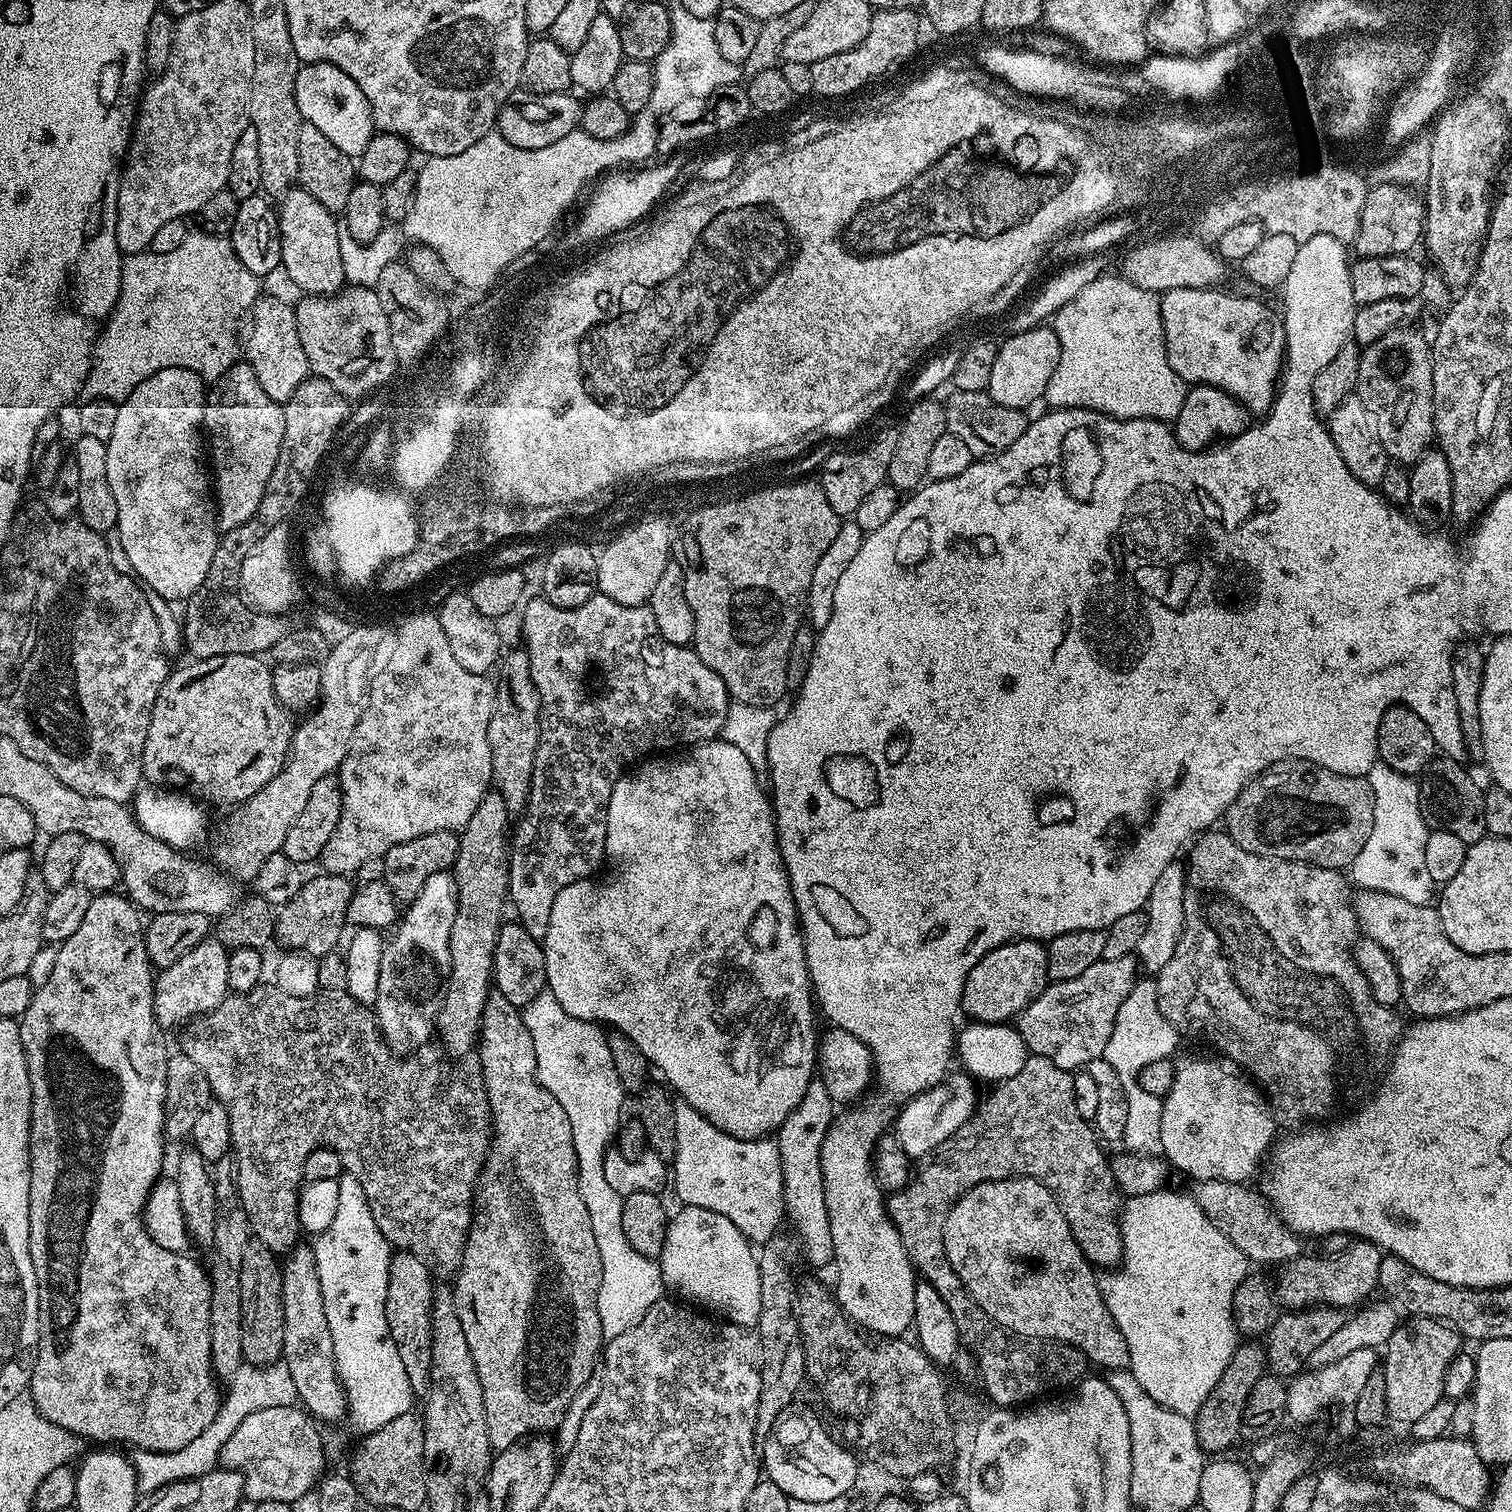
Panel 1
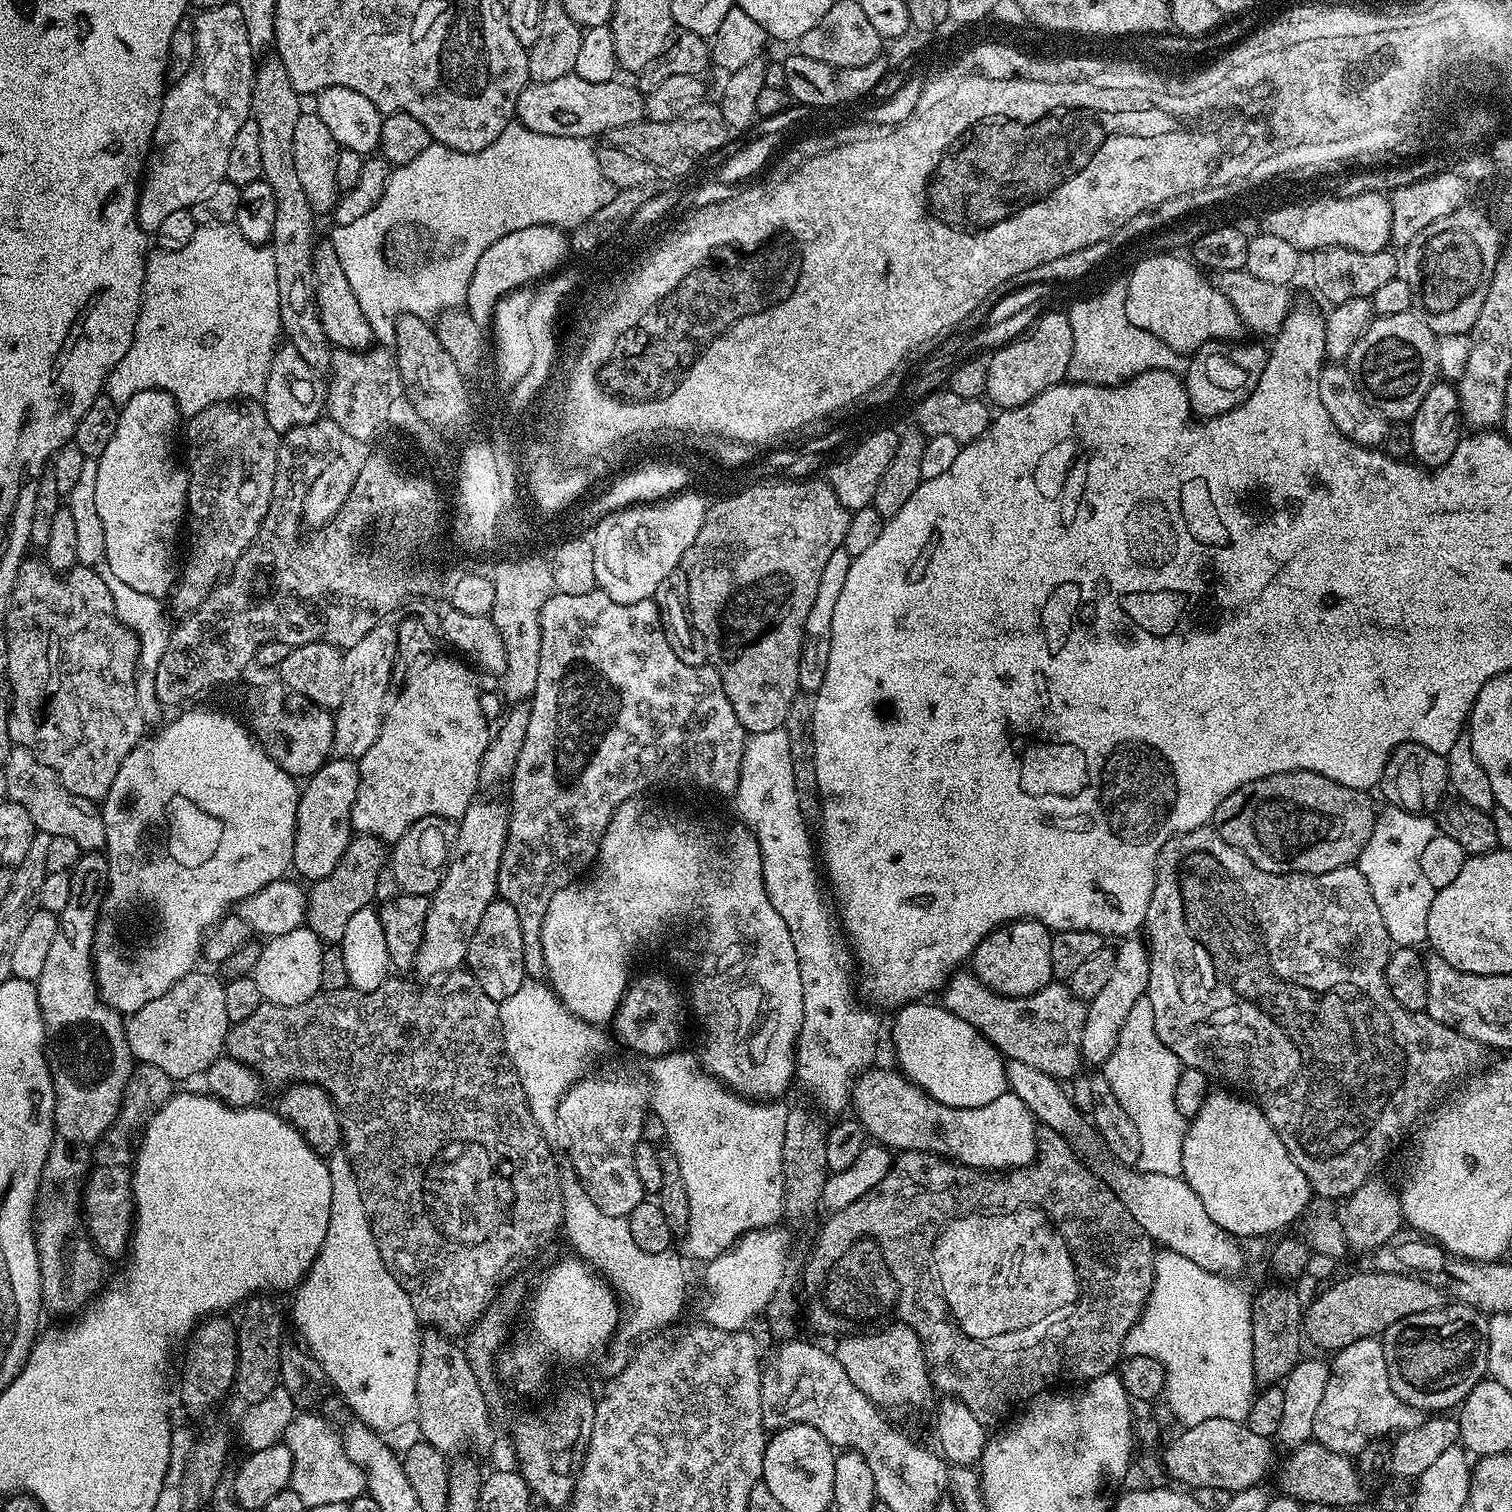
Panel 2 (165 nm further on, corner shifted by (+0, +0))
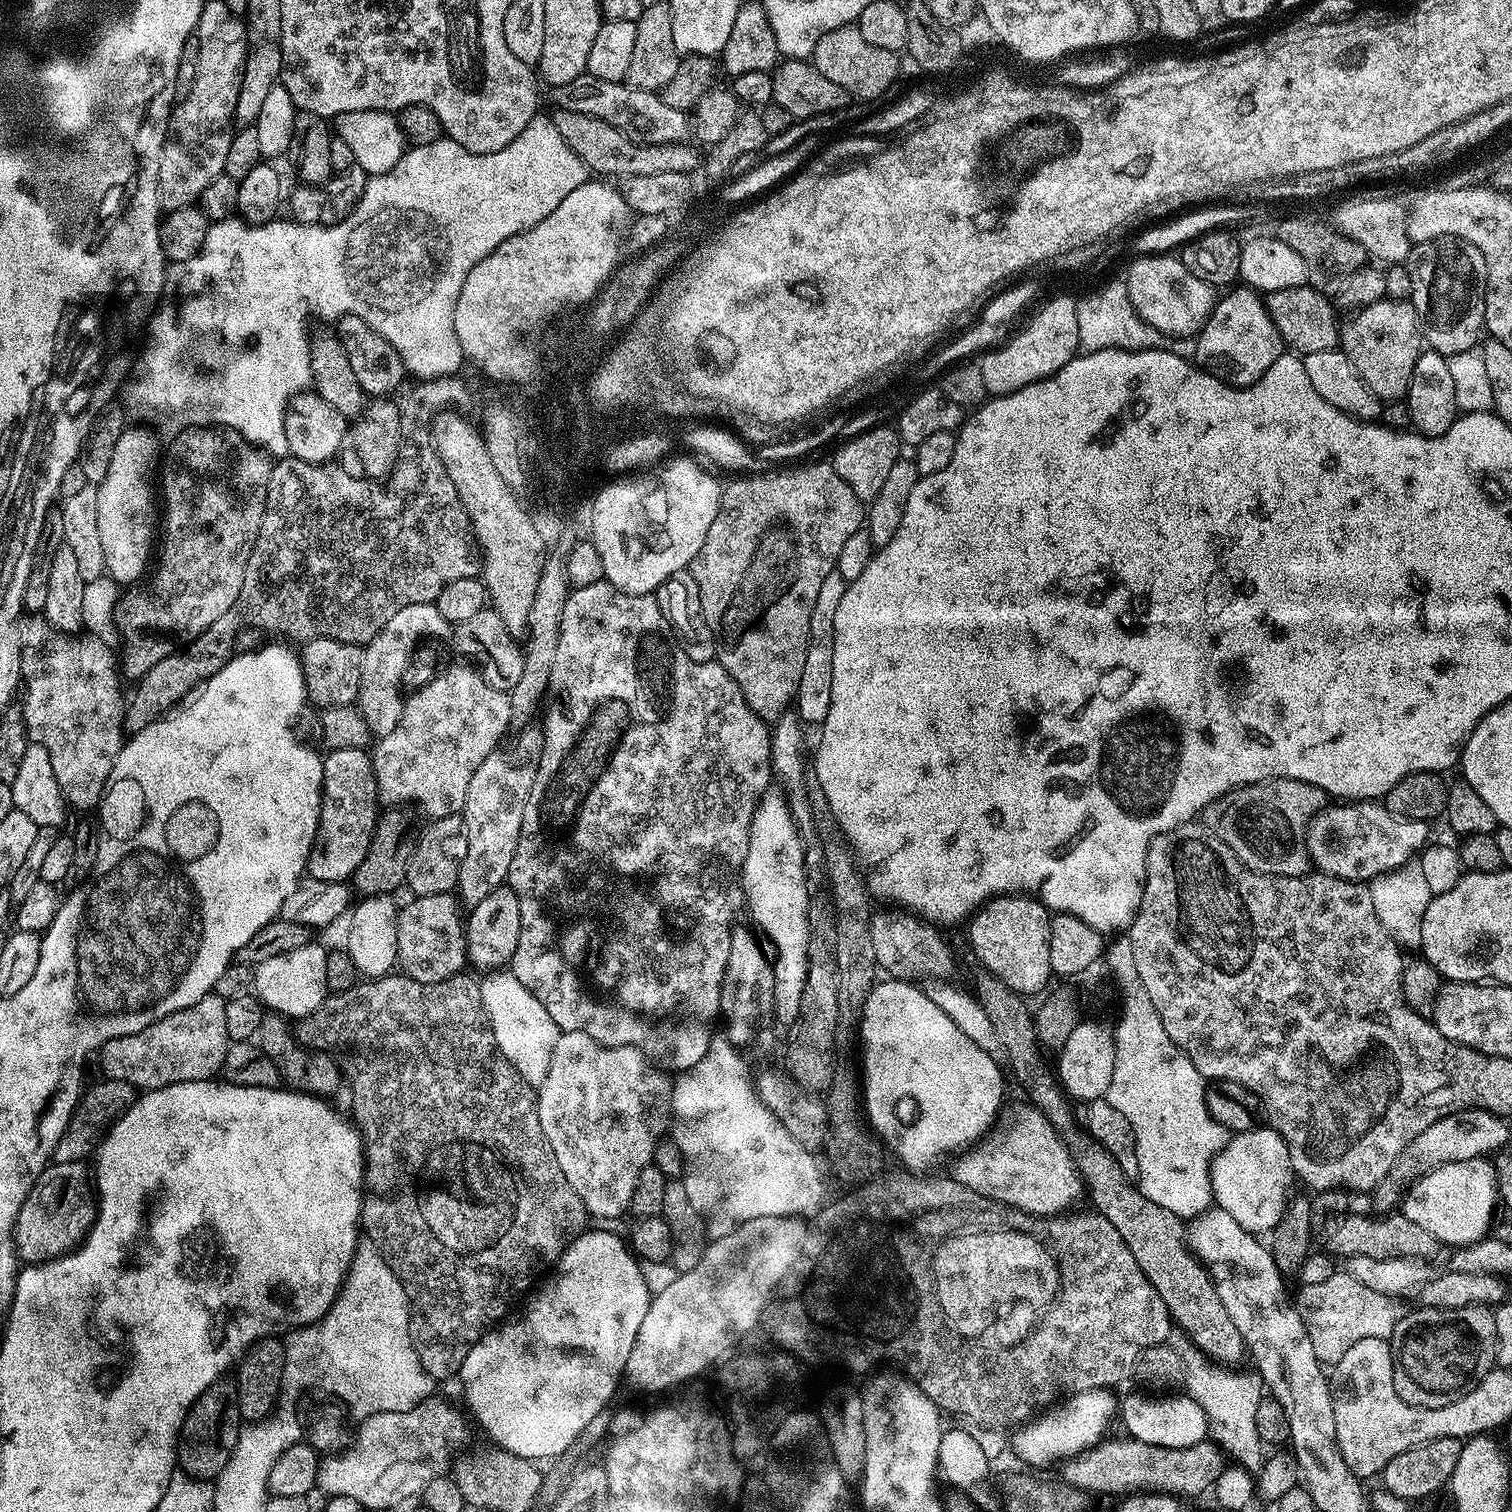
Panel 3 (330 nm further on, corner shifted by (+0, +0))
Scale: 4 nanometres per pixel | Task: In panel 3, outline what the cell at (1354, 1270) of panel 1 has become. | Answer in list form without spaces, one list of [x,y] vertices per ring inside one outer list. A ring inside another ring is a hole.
[[[1467,1108],[1442,1117],[1438,1122],[1434,1122],[1434,1126],[1426,1126],[1426,1130],[1422,1130],[1422,1134],[1418,1134],[1418,1138],[1414,1138],[1414,1142],[1410,1142],[1410,1146],[1406,1146],[1402,1154],[1398,1154],[1394,1166],[1388,1172],[1387,1187],[1403,1189],[1411,1185],[1413,1180],[1418,1180],[1447,1164],[1488,1158],[1507,1149],[1508,1124],[1505,1117],[1496,1116],[1493,1112],[1481,1108]]]

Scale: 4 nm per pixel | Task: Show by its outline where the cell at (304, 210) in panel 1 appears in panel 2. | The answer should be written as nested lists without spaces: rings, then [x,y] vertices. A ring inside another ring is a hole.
[[[317,243],[312,254],[312,265],[316,279],[316,305],[324,337],[337,349],[346,352],[362,352],[373,347],[373,321],[362,310],[360,298],[354,294],[354,286],[346,279],[344,264],[338,262],[335,247],[331,243]]]

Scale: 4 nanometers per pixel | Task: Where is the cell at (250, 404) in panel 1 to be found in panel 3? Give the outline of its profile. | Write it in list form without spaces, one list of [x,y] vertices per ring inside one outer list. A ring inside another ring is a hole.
[[[205,426],[203,428],[186,428],[171,437],[167,441],[168,453],[162,456],[162,472],[164,468],[164,508],[162,504],[162,528],[164,524],[164,533],[158,536],[158,555],[154,560],[154,567],[151,569],[147,578],[125,587],[122,595],[116,601],[116,630],[118,633],[118,668],[125,681],[138,682],[162,658],[172,655],[181,646],[187,646],[193,640],[197,640],[218,618],[227,617],[230,606],[238,597],[238,590],[241,589],[242,578],[246,578],[246,562],[249,561],[249,555],[254,550],[254,542],[258,538],[258,530],[262,526],[264,509],[268,507],[268,479],[272,473],[272,464],[269,457],[263,451],[257,450],[256,446],[249,444],[242,438],[240,432],[233,428],[222,428],[219,426]]]

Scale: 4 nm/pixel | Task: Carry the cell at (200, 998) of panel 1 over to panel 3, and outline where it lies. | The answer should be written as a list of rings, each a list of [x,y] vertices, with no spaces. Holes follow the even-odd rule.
[[[203,996],[194,1006],[154,1022],[138,1034],[114,1038],[101,1046],[99,1075],[106,1080],[131,1084],[137,1090],[161,1088],[178,1082],[211,1080],[224,1067],[229,1046],[226,1006],[221,996]]]

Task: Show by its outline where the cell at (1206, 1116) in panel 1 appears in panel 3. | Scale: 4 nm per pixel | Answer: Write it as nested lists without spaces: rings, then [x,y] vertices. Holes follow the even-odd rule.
[[[1258,1126],[1253,1132],[1235,1133],[1224,1151],[1216,1157],[1212,1166],[1212,1195],[1215,1203],[1243,1229],[1260,1236],[1262,1232],[1271,1233],[1272,1228],[1281,1220],[1293,1191],[1292,1180],[1294,1173],[1286,1142],[1282,1142],[1282,1138],[1270,1126]]]

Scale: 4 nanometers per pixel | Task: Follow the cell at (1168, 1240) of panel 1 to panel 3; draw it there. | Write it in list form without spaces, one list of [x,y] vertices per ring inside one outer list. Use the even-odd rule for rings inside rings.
[[[1203,1362],[1197,1366],[1189,1367],[1186,1381],[1187,1395],[1191,1396],[1208,1419],[1208,1430],[1211,1439],[1225,1453],[1228,1452],[1244,1468],[1249,1468],[1249,1473],[1259,1473],[1264,1467],[1266,1459],[1266,1446],[1258,1440],[1258,1430],[1254,1426],[1254,1417],[1258,1414],[1258,1402],[1265,1391],[1263,1380],[1259,1375],[1250,1372],[1248,1376],[1231,1376],[1231,1371],[1215,1366],[1210,1362]]]

